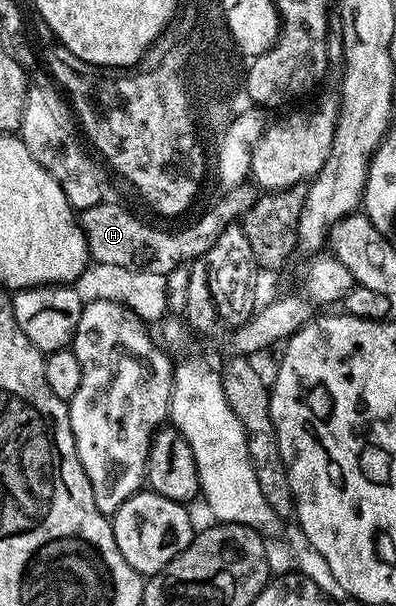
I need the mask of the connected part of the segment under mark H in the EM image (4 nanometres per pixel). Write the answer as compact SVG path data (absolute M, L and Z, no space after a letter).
M249 182L231 189L214 208L206 207L200 213L204 216L205 223L199 223L186 235L158 235L152 223L144 224L143 221L136 220L123 205L108 204L108 202L84 209L80 213L79 223L89 247L90 257L94 261L168 277L170 275L169 268L177 268L180 264L185 263L188 265L190 262L198 260L207 250L211 250L215 238L219 238L219 234L223 234L223 230L228 224L240 221L258 195L258 189Z

